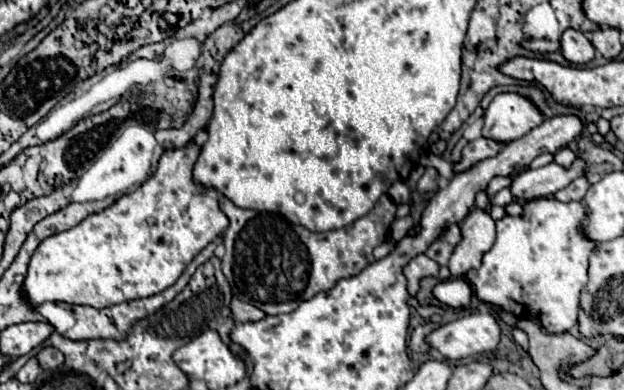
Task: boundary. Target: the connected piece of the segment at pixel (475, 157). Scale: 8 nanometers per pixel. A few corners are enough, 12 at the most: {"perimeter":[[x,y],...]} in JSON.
{"perimeter":[[492,139],[470,141],[456,161],[454,173],[462,173],[502,149]]}

